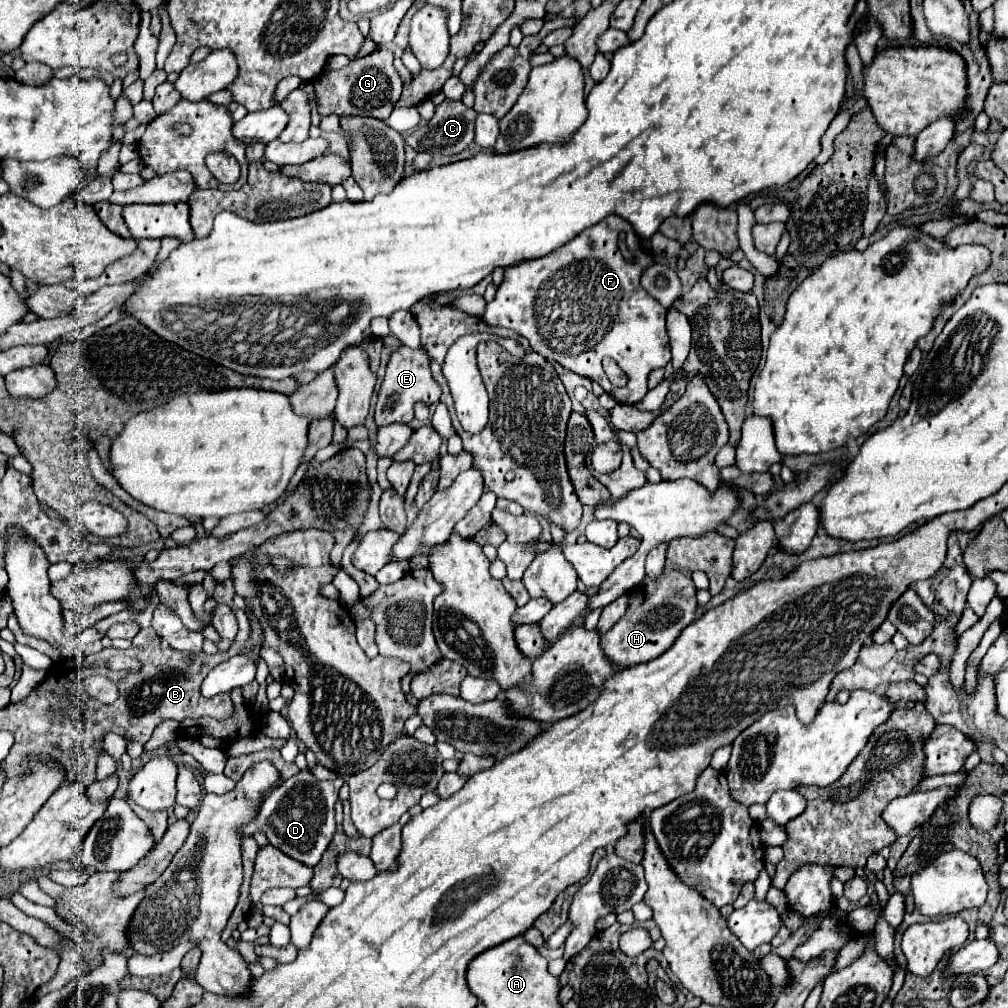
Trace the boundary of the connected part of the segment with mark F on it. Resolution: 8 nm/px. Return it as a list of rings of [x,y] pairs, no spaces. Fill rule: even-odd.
[[[610,215],[598,225],[576,235],[572,241],[568,241],[560,249],[540,259],[522,261],[520,265],[506,269],[504,281],[500,283],[494,301],[486,305],[482,319],[488,325],[516,331],[518,335],[526,337],[532,349],[540,353],[542,357],[554,359],[562,367],[600,383],[602,389],[608,395],[612,395],[620,405],[636,405],[648,393],[646,381],[648,381],[650,371],[660,369],[670,361],[670,343],[668,343],[668,333],[666,333],[668,311],[654,297],[650,297],[644,289],[640,289],[640,273],[644,267],[652,263],[654,263],[654,257],[642,251],[638,235],[634,233],[632,225],[628,225],[628,221],[624,221],[622,217]],[[620,233],[626,235],[624,245],[632,253],[632,259],[626,259],[618,247]],[[604,357],[612,357],[618,363],[618,367],[628,375],[628,385],[624,389],[618,389],[608,381],[602,369]]]

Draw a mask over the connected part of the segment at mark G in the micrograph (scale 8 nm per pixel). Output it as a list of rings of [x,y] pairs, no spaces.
[[[376,47],[370,55],[356,59],[338,71],[324,71],[314,81],[318,113],[322,117],[338,115],[338,117],[386,119],[392,113],[394,103],[400,99],[402,93],[402,79],[394,69],[392,59],[394,59],[392,51]]]

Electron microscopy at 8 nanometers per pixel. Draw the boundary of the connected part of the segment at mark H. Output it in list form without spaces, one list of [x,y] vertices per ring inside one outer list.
[[[666,567],[656,579],[644,577],[638,585],[628,591],[628,609],[624,617],[600,637],[604,655],[618,667],[646,663],[656,659],[660,653],[670,649],[676,637],[694,621],[696,615],[696,585],[688,573]]]

